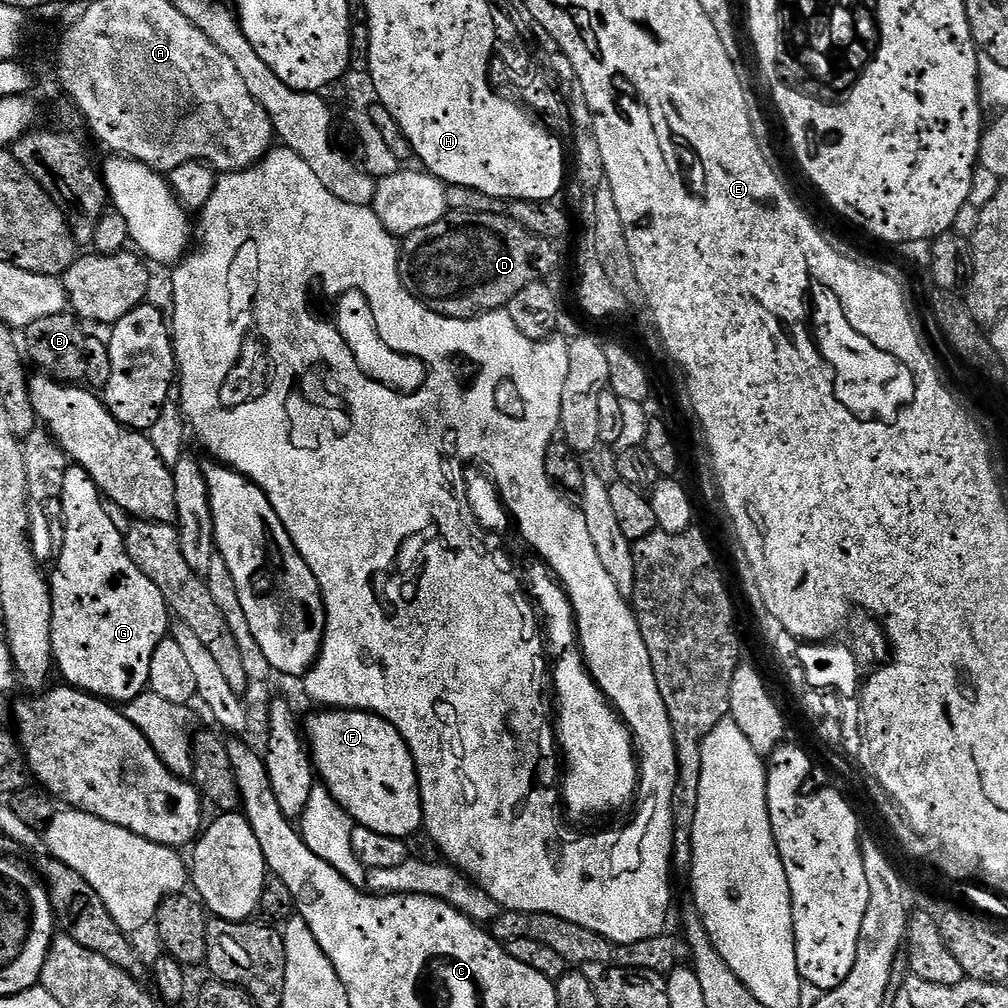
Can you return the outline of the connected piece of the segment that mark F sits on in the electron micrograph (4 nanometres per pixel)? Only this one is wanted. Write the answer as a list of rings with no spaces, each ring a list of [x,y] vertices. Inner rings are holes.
[[[320,710],[317,716],[312,716],[308,720],[308,728],[306,724],[306,740],[310,745],[310,759],[314,765],[315,771],[322,779],[328,783],[327,791],[333,800],[352,817],[353,821],[361,828],[369,828],[378,834],[386,834],[387,836],[399,836],[407,838],[415,836],[421,831],[424,823],[424,804],[420,800],[420,779],[416,773],[416,763],[412,757],[412,751],[408,749],[408,744],[402,738],[402,734],[398,734],[398,730],[390,722],[386,722],[380,716],[375,716],[372,712],[358,712],[355,710]]]

